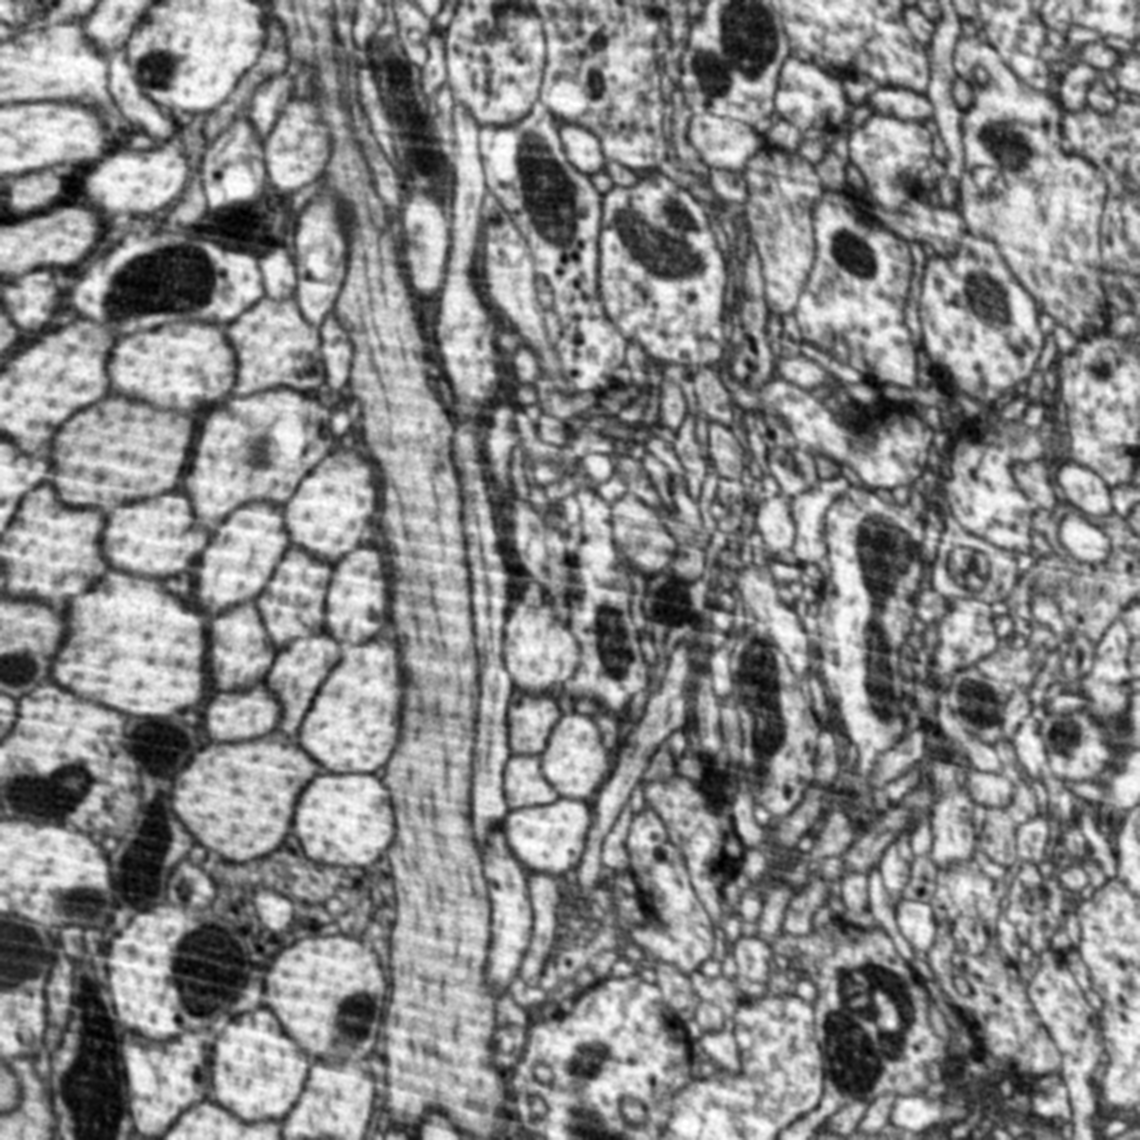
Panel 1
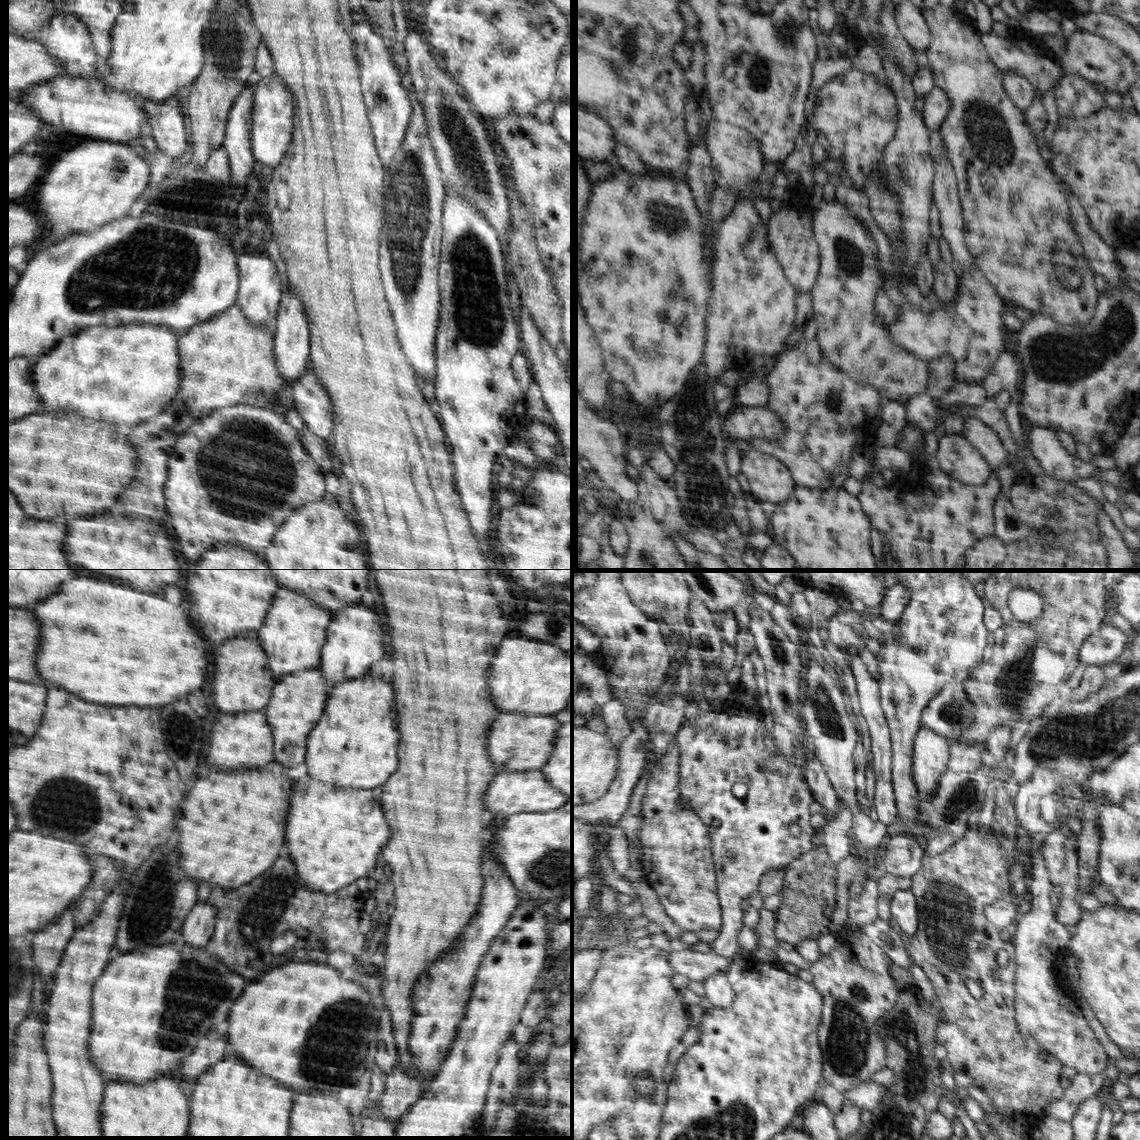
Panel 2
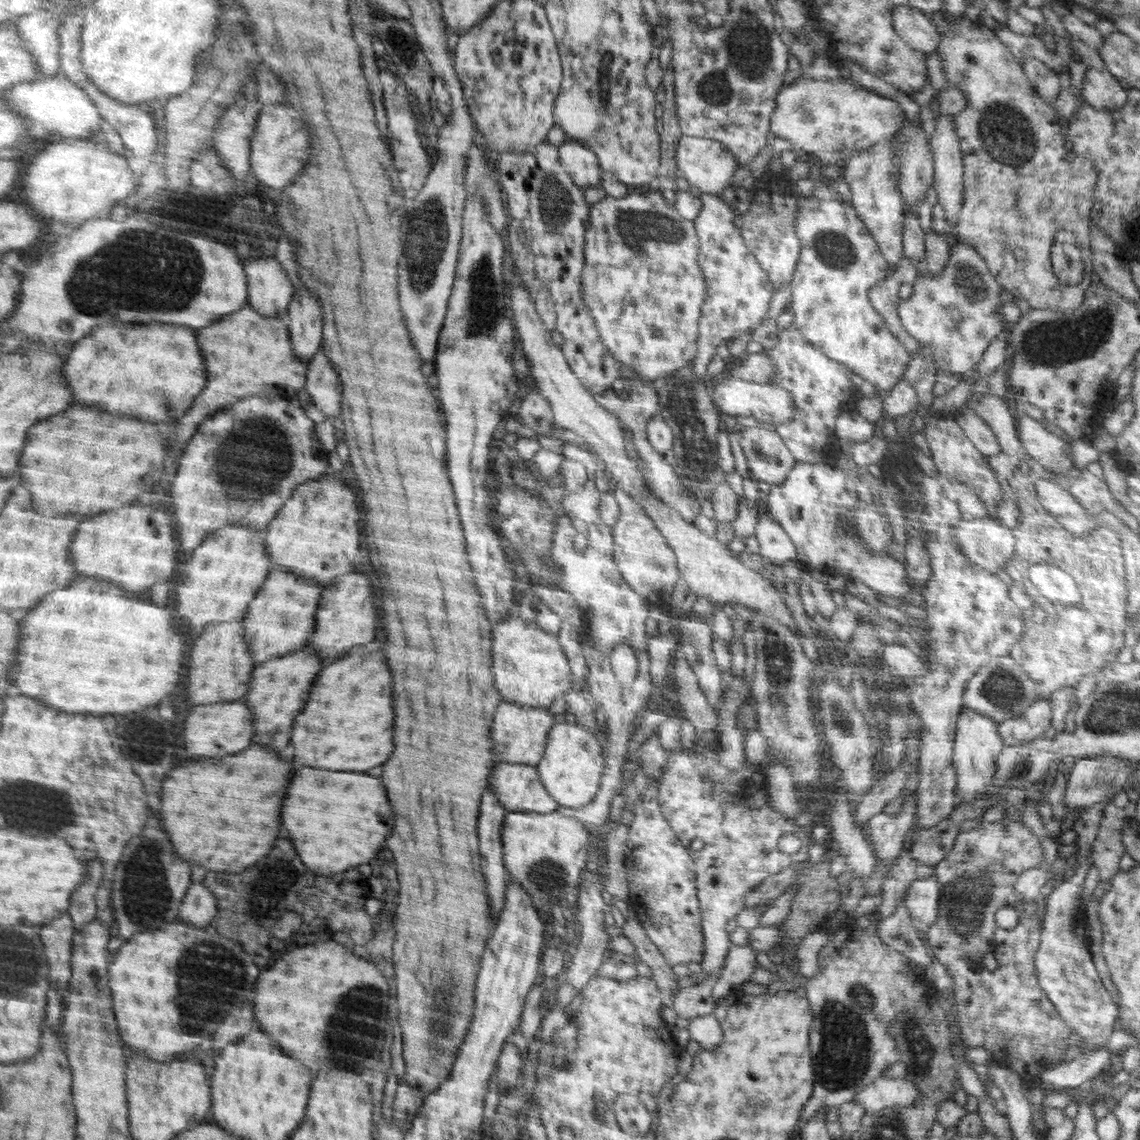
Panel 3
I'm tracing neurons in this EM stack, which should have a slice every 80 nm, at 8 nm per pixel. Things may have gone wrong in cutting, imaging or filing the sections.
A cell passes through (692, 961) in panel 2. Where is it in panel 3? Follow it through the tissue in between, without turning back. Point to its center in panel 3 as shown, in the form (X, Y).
(690, 1002)

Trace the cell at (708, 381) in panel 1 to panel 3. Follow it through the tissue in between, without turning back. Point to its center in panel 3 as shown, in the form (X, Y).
(738, 295)

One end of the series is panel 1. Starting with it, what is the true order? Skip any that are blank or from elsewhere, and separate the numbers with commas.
1, 3, 2

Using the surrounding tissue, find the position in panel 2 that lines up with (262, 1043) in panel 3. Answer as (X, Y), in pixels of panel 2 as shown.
(246, 1058)

